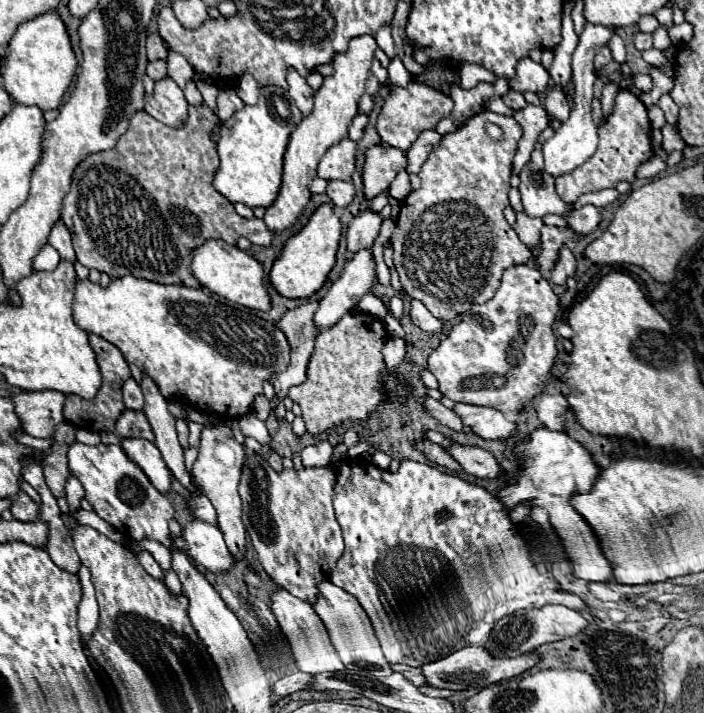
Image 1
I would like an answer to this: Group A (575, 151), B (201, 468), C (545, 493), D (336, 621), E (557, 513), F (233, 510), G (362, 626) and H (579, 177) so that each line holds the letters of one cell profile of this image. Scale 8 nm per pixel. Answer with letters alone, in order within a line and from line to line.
A
B F
C E
D G
H

